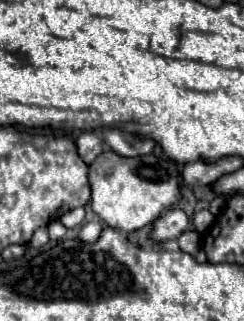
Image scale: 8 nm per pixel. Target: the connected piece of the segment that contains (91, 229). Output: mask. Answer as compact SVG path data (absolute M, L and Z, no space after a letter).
M90 221L90 223L86 223L86 225L80 229L78 239L80 239L80 241L84 241L84 243L94 243L94 241L100 237L100 229L102 229L102 225L100 225L100 223Z

